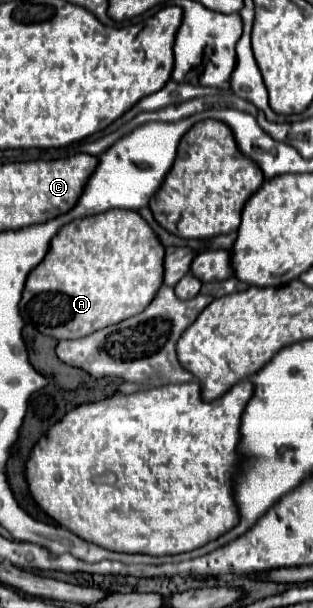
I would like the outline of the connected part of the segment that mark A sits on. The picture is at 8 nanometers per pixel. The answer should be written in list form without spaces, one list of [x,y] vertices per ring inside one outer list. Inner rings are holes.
[[[111,209],[107,213],[71,221],[55,233],[47,257],[43,257],[43,261],[31,271],[31,277],[27,277],[27,285],[23,287],[23,297],[19,301],[19,313],[25,323],[49,337],[85,337],[97,329],[113,325],[115,321],[141,313],[151,303],[163,283],[163,253],[165,247],[135,211]]]

